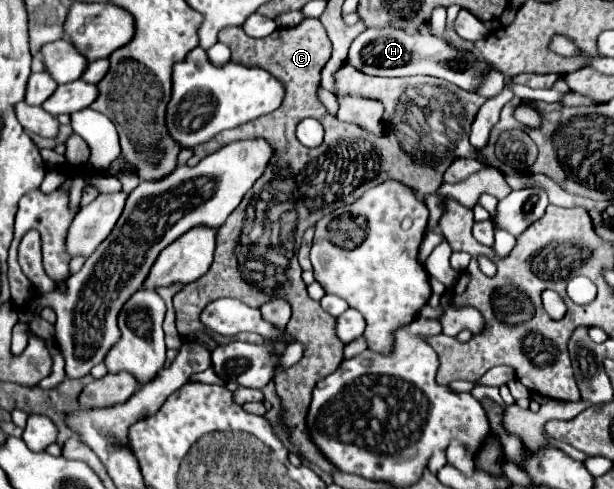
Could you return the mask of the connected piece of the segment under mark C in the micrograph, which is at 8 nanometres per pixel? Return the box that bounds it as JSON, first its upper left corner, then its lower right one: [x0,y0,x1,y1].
[174,18,520,472]

